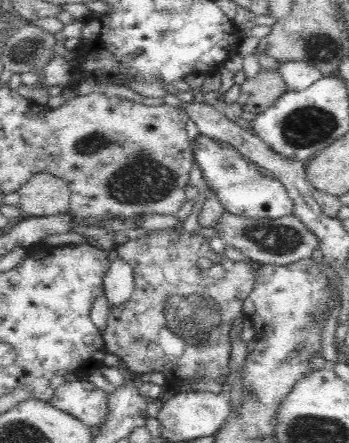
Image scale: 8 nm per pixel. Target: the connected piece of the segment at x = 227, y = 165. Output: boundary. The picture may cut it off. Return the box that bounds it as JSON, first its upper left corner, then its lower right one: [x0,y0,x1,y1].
[193,135,293,219]

